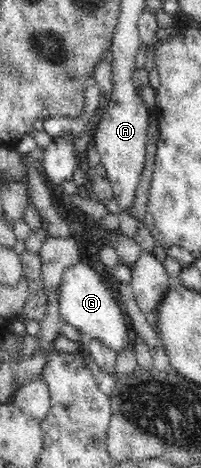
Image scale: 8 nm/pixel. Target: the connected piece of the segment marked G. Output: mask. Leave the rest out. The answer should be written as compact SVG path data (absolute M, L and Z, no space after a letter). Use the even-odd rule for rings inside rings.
M77 262L62 274L58 290L59 318L80 333L85 340L96 340L118 352L128 348L128 326L114 295L100 275L89 265Z

